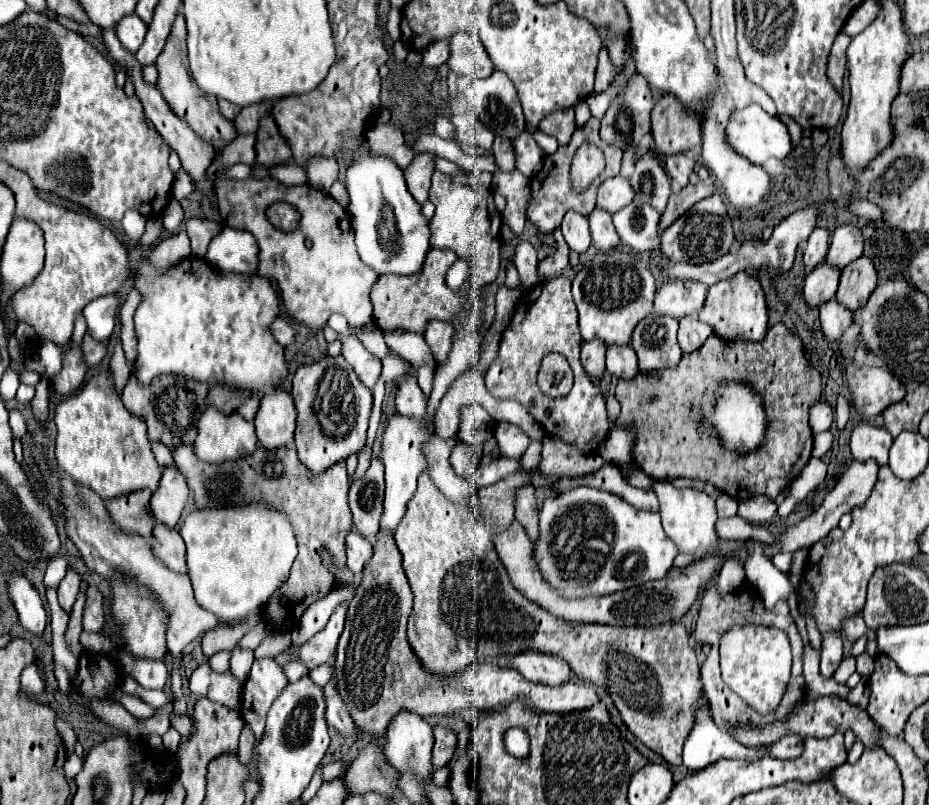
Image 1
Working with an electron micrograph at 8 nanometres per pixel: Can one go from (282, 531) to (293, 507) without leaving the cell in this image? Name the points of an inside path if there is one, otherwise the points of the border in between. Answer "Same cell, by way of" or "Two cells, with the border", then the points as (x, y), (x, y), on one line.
Two cells, with the border (252, 503), (268, 504), (273, 508), (281, 509), (281, 512), (285, 513), (288, 521), (292, 524), (297, 541), (297, 560), (290, 570)

